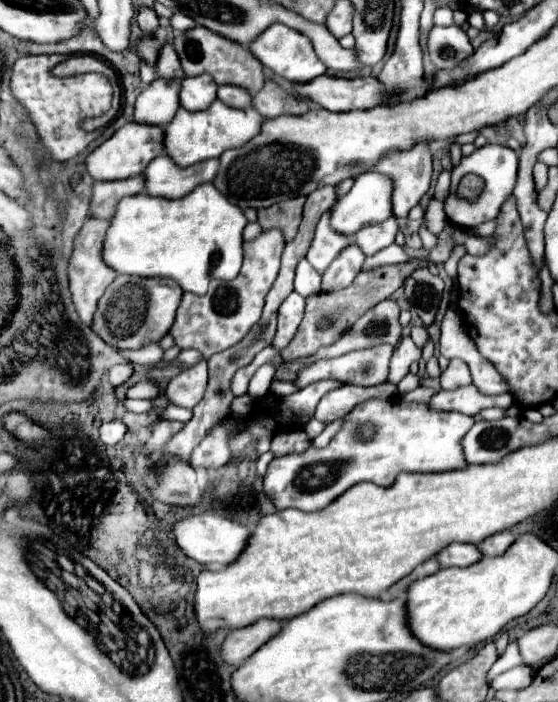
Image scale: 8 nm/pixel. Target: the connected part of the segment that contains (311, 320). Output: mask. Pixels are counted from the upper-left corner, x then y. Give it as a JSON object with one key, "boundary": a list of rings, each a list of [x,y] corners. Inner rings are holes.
{"boundary":[[[414,260],[408,264],[396,264],[396,266],[386,264],[386,266],[378,266],[372,270],[362,270],[348,288],[336,290],[336,292],[318,292],[314,296],[308,296],[304,320],[302,320],[294,340],[282,350],[282,360],[290,362],[296,358],[312,356],[318,352],[318,348],[334,344],[366,310],[370,310],[378,302],[390,298],[390,294],[402,286],[404,278],[408,274],[412,274],[412,270],[416,266],[428,266],[428,264],[430,264],[430,260]]]}

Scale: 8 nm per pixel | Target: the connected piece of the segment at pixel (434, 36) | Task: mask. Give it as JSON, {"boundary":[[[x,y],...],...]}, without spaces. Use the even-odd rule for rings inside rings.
{"boundary":[[[432,26],[426,38],[426,48],[430,62],[438,70],[456,68],[474,52],[466,32],[460,26]]]}

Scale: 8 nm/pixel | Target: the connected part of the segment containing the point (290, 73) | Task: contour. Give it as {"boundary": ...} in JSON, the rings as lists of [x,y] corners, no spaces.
{"boundary":[[[274,24],[268,30],[264,30],[250,46],[248,46],[256,58],[268,66],[276,76],[286,78],[288,82],[300,84],[300,82],[310,82],[316,76],[322,76],[326,72],[326,66],[318,60],[318,56],[314,54],[312,42],[310,38],[302,36],[302,32],[286,26],[286,24]]]}

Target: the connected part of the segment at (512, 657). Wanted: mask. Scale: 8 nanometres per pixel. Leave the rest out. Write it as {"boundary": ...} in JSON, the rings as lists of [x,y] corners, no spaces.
{"boundary":[[[512,642],[512,644],[506,648],[504,656],[498,658],[496,664],[490,668],[490,672],[488,672],[488,684],[490,684],[498,674],[502,674],[502,672],[506,672],[506,670],[510,670],[510,668],[514,668],[514,666],[520,666],[520,664],[524,664],[524,661],[520,660],[520,652],[518,652],[516,642]]]}

